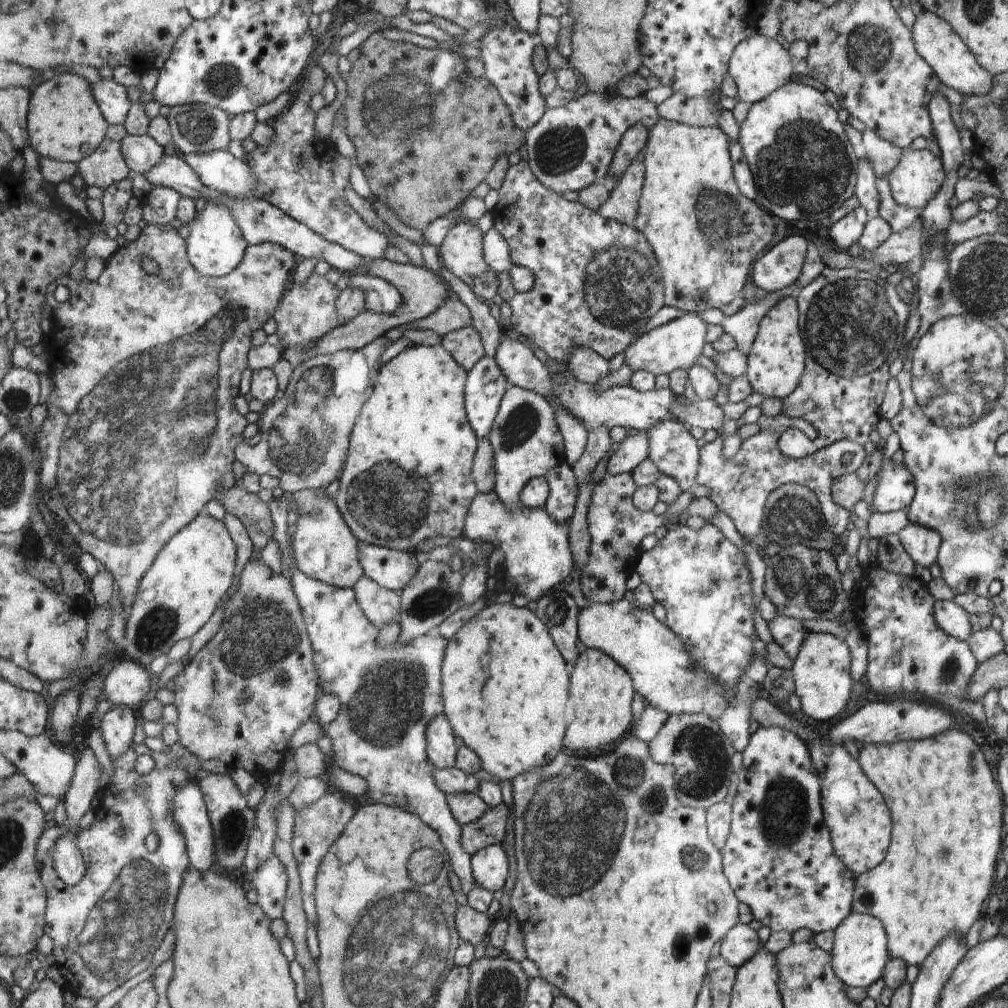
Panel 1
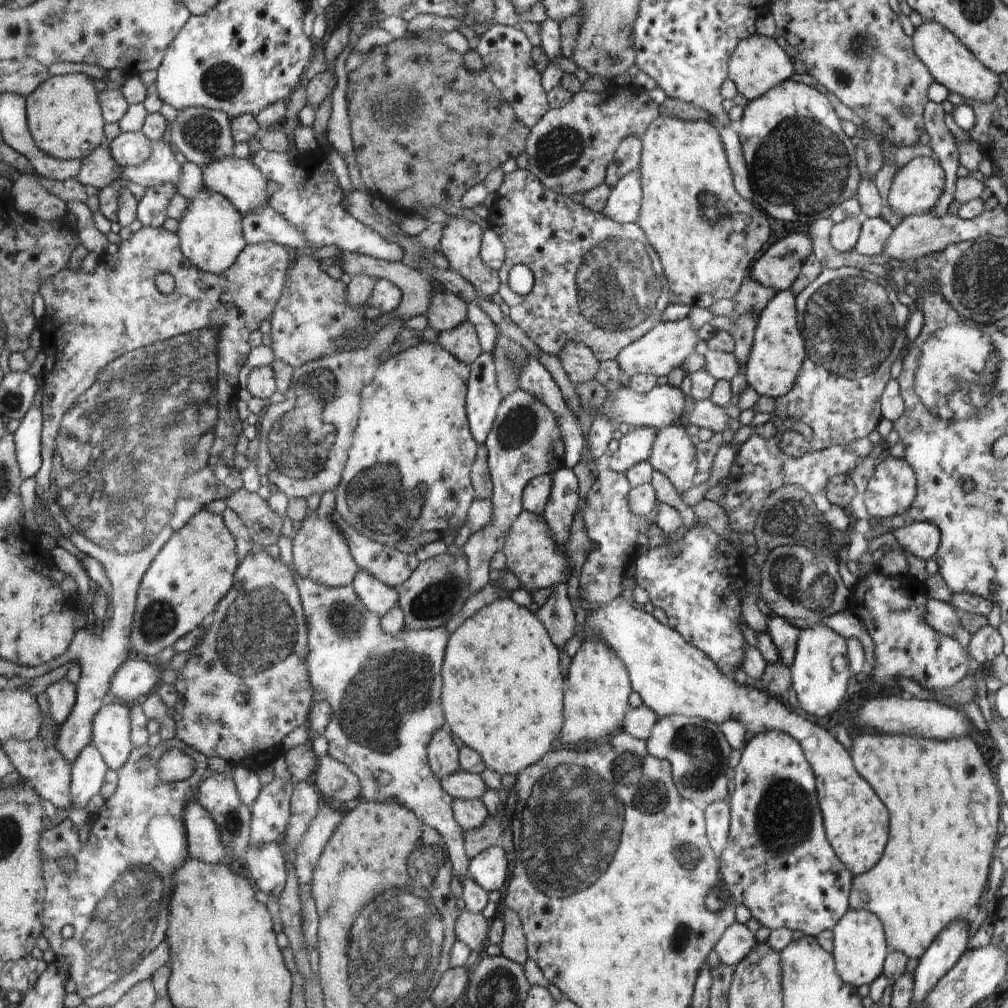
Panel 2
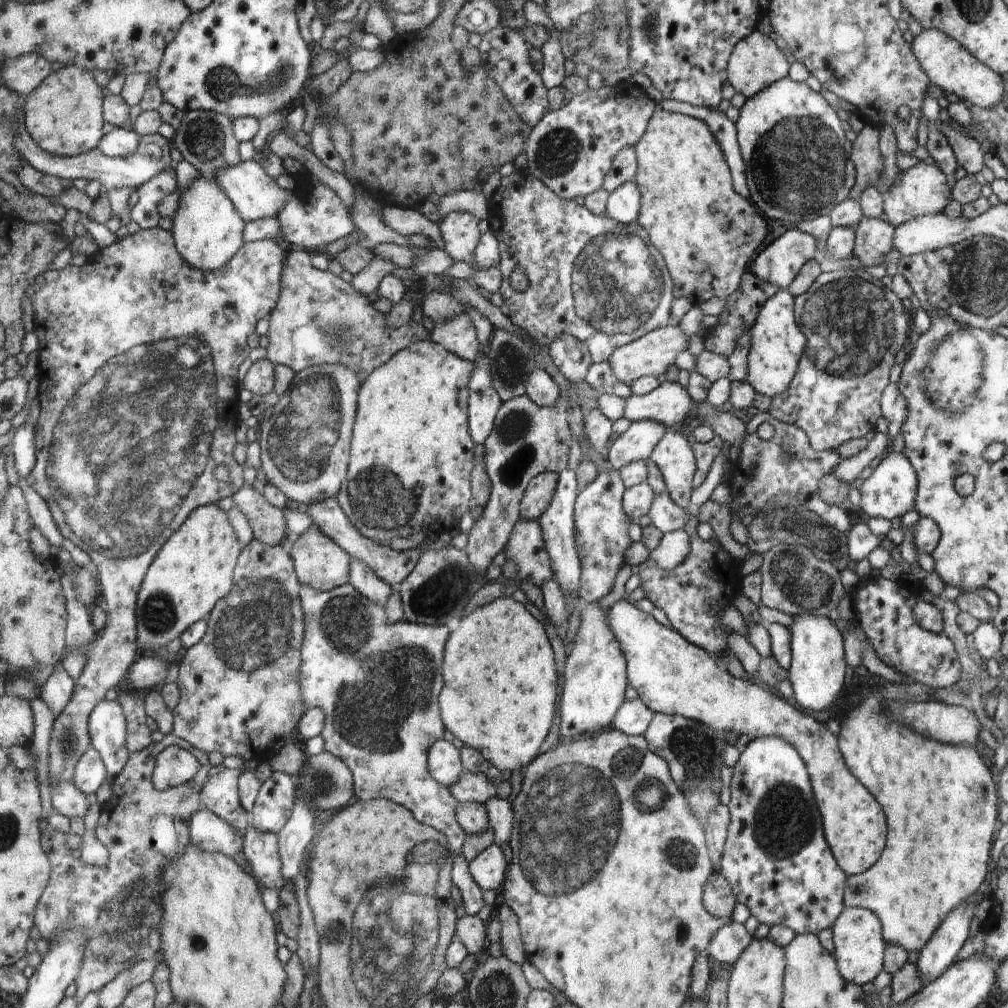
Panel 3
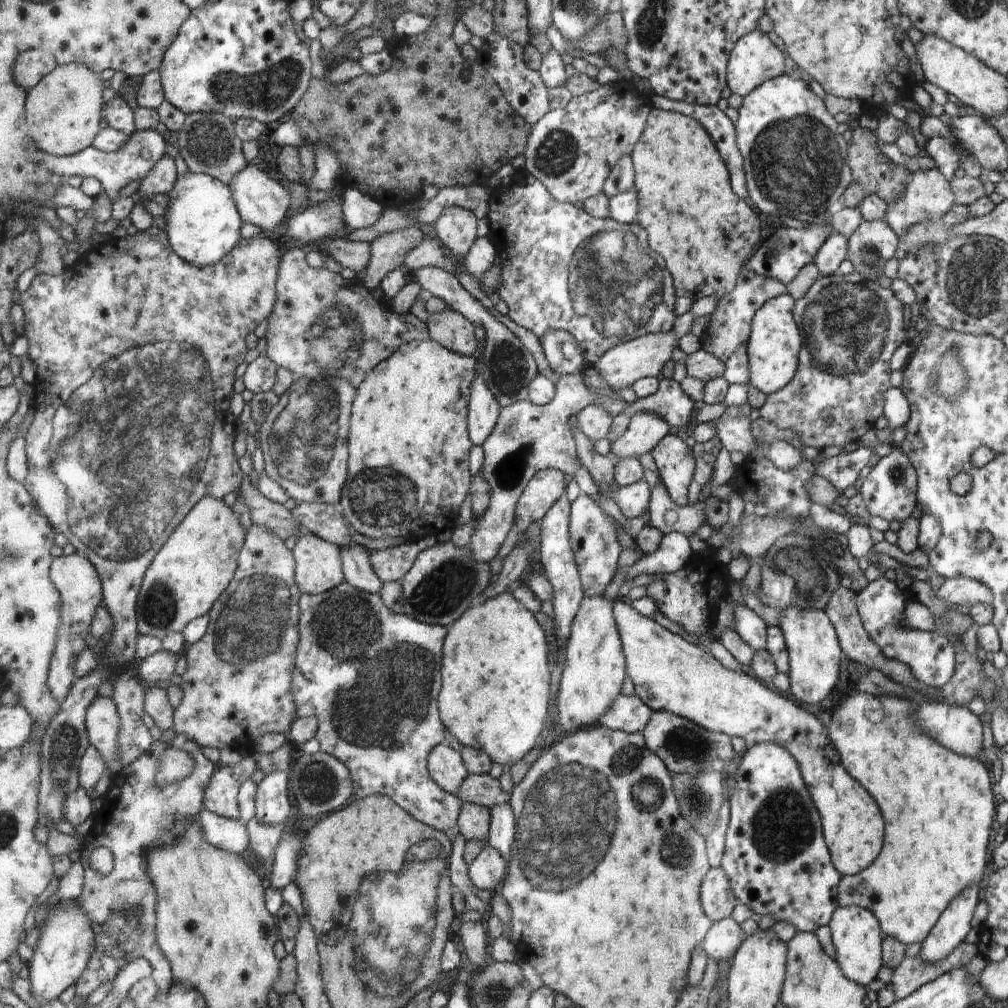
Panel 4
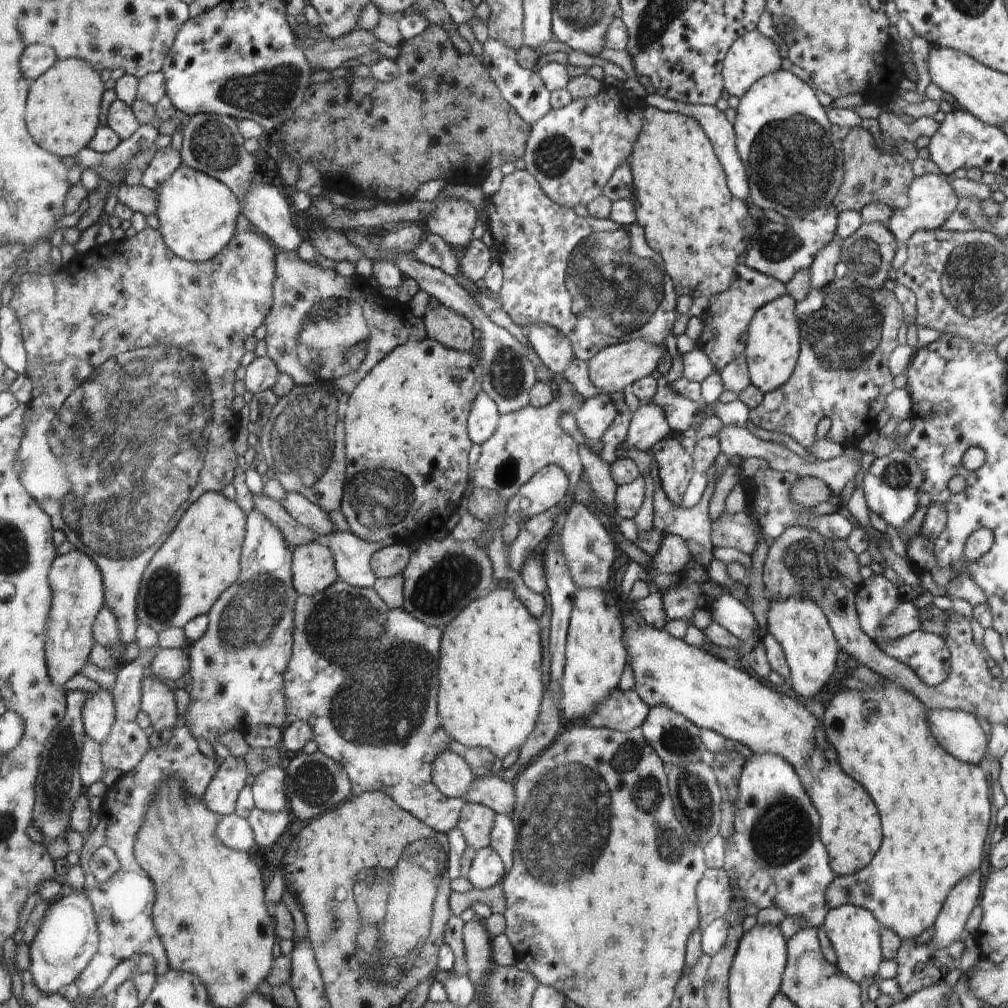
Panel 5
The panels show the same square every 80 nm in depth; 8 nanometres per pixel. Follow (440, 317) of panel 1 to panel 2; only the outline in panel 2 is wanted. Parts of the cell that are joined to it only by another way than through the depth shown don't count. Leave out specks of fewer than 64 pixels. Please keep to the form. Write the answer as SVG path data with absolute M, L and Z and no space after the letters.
M439 287L431 296L425 316L428 326L441 333L467 319L467 304L459 296Z

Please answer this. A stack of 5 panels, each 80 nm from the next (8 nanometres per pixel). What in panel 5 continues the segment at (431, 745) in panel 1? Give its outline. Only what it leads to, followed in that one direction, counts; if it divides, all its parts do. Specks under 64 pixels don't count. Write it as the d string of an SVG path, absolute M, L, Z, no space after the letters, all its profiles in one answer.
M454 752L440 753L433 760L432 782L444 796L463 799L472 784L472 768Z

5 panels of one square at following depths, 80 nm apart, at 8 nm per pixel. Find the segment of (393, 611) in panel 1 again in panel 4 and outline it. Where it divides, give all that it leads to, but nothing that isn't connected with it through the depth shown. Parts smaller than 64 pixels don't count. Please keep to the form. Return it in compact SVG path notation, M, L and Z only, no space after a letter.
M355 542L348 546L339 546L339 548L342 550L342 564L346 582L357 589L379 594L383 582L372 568L369 559L370 550Z

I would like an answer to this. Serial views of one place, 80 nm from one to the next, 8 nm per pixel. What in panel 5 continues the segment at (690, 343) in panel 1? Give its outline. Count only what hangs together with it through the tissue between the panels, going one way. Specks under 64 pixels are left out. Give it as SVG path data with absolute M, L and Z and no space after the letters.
M642 338L640 340L625 341L624 344L611 344L610 347L599 350L594 358L586 362L590 380L601 394L609 395L611 392L623 391L628 384L634 384L648 376L650 372L654 372L664 350L666 350L664 345Z

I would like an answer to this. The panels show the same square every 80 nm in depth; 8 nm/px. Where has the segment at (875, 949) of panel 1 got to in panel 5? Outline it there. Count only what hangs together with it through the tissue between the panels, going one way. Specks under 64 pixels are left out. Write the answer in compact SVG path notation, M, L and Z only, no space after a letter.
M845 904L831 908L820 927L828 935L837 956L837 967L848 977L851 977L860 988L862 996L866 996L868 987L874 982L878 974L878 966L882 962L880 950L880 924L878 918L859 905Z

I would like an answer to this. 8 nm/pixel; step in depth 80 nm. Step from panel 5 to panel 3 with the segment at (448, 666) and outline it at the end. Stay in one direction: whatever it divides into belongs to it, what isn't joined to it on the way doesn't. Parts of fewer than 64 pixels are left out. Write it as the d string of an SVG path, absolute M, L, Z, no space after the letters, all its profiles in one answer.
M498 597L461 617L458 629L447 640L446 654L440 714L451 737L478 750L501 771L518 770L534 760L558 706L558 674L544 626L522 603Z

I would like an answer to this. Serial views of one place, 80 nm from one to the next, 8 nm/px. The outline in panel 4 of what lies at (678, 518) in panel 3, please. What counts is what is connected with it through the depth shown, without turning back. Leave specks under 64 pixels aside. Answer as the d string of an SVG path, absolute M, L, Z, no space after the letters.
M660 480L651 491L650 525L666 533L677 532L687 537L696 533L703 524L707 524L705 517L705 500L686 506L678 506L668 494L666 487Z

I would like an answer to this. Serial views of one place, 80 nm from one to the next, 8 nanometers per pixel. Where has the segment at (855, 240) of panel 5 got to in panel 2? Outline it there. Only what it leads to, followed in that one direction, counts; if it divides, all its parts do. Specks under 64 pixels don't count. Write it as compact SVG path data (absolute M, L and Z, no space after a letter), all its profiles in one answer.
M867 217L862 220L861 231L855 244L856 252L872 256L880 254L887 246L892 231L891 224L880 217Z

